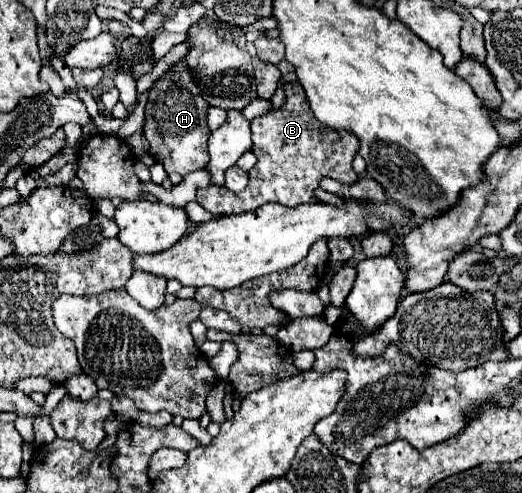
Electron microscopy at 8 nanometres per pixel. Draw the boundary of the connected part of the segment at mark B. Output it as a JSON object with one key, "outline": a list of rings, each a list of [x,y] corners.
{"outline":[[[285,83],[285,105],[269,111],[267,115],[255,117],[251,121],[253,131],[253,153],[257,157],[255,167],[249,171],[247,189],[241,193],[231,193],[227,187],[205,187],[197,189],[197,201],[213,215],[245,213],[261,207],[269,201],[277,201],[287,207],[301,203],[319,201],[315,191],[323,177],[343,181],[345,185],[355,183],[359,175],[353,171],[351,163],[357,155],[359,141],[349,131],[333,131],[319,123],[311,113],[303,87],[295,83]]]}

